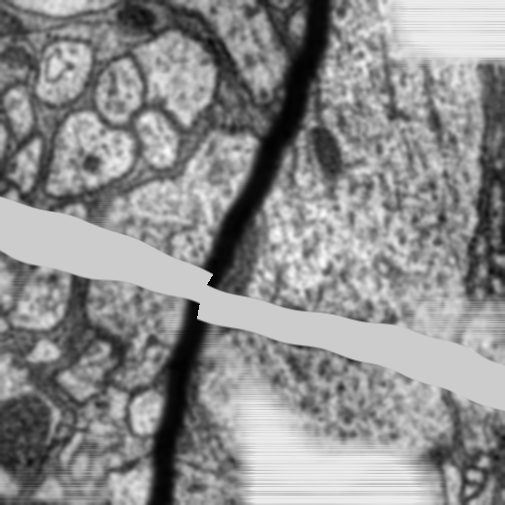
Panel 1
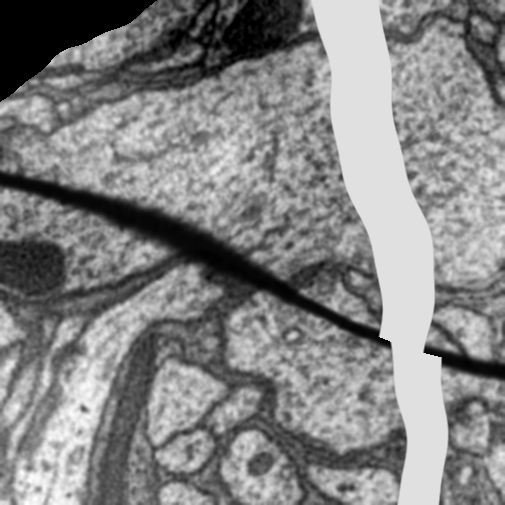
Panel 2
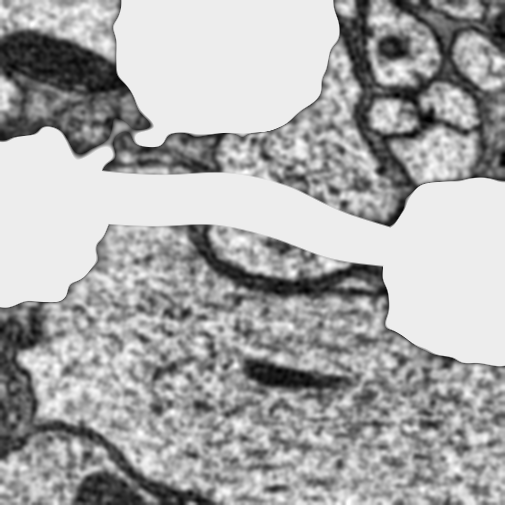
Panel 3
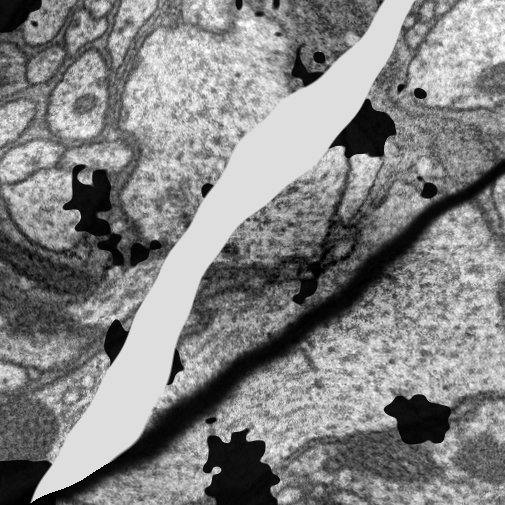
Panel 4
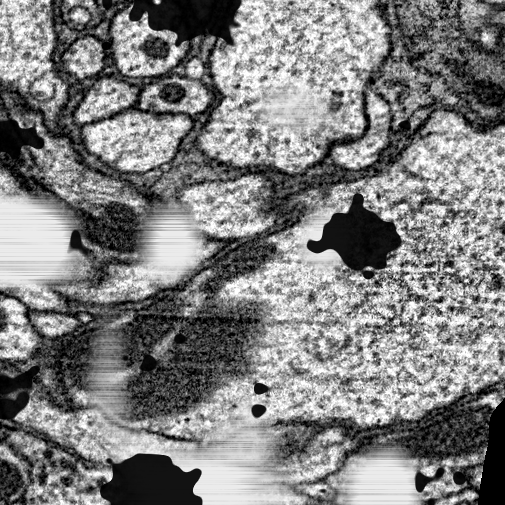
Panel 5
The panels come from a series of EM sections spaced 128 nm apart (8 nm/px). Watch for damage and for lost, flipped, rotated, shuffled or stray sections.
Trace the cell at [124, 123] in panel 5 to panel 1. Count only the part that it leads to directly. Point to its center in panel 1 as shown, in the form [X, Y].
[182, 76]

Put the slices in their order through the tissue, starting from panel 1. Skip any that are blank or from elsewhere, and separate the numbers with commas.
1, 3, 2, 4, 5

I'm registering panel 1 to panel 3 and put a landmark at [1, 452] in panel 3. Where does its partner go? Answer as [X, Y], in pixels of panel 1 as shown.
[498, 481]

